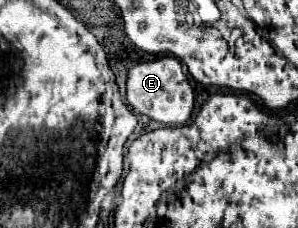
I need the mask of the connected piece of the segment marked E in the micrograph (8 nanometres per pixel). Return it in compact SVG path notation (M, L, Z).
M160 56L152 62L140 62L128 70L126 80L126 100L130 108L138 114L146 114L162 124L186 124L194 110L194 92L188 78L182 72L178 58Z

